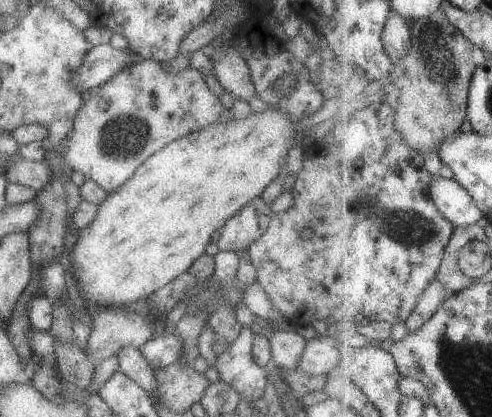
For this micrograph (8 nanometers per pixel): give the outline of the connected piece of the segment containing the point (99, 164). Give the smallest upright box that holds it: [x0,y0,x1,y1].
[62,60,233,192]

